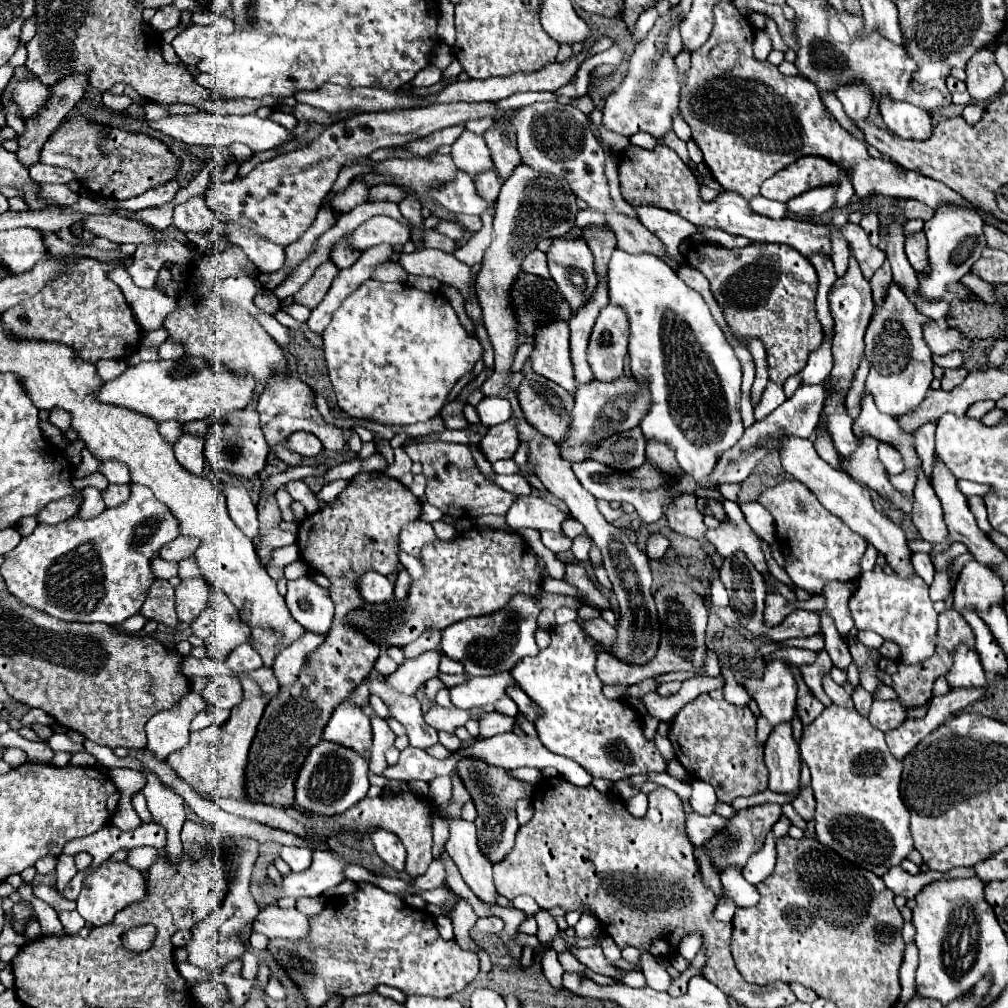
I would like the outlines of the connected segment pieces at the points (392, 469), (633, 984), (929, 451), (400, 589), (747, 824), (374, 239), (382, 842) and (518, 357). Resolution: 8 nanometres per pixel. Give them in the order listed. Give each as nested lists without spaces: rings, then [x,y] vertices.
[[[402,448],[394,450],[394,456],[396,456],[394,464],[392,464],[392,466],[388,466],[388,468],[384,470],[384,474],[386,474],[386,476],[390,476],[390,478],[400,480],[400,478],[402,478],[406,472],[410,472],[412,462],[410,462],[410,460],[408,460],[408,456],[402,452]]]
[[[622,972],[622,982],[630,988],[644,988],[646,979],[640,972]]]
[[[926,424],[922,428],[918,428],[914,432],[914,447],[920,460],[922,460],[922,468],[924,474],[928,478],[928,482],[932,484],[932,468],[934,468],[935,454],[935,431],[937,424]]]
[[[406,568],[398,570],[398,578],[396,578],[396,583],[394,585],[394,597],[396,600],[403,600],[408,595],[408,590],[410,587],[410,574]]]
[[[762,804],[762,806],[752,806],[752,808],[746,808],[746,810],[740,810],[736,816],[730,818],[730,824],[728,824],[726,830],[722,830],[718,836],[714,836],[710,842],[706,842],[706,846],[710,848],[712,862],[720,870],[724,870],[732,864],[744,868],[748,858],[762,848],[766,834],[772,830],[772,826],[778,822],[780,816],[782,816],[780,804]]]
[[[385,215],[372,216],[364,224],[360,224],[352,234],[352,246],[356,250],[372,248],[378,244],[406,244],[410,240],[410,228],[394,218]]]
[[[370,830],[370,838],[374,842],[376,854],[396,872],[404,872],[406,862],[406,850],[402,848],[402,842],[386,830]]]
[[[524,343],[518,347],[516,351],[514,362],[512,363],[512,372],[518,372],[522,369],[525,361],[530,357],[530,354],[534,348],[533,344]]]

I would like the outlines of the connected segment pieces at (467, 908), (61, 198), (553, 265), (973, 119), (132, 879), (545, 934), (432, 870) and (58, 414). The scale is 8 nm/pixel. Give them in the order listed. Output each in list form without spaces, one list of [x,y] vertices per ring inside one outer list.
[[[460,900],[460,902],[456,904],[454,912],[452,912],[454,934],[456,934],[458,944],[460,944],[462,948],[466,948],[466,950],[472,950],[472,952],[476,952],[476,948],[474,948],[476,944],[474,944],[474,940],[468,936],[468,930],[476,924],[476,920],[478,920],[478,916],[476,916],[476,912],[472,910],[472,906],[470,906],[466,900]]]
[[[38,184],[38,198],[46,200],[48,204],[70,206],[78,202],[78,194],[68,188],[68,184]]]
[[[554,238],[548,250],[550,274],[558,286],[558,292],[576,314],[592,298],[596,290],[594,258],[584,240],[562,240]]]
[[[968,104],[968,106],[964,106],[962,116],[964,116],[964,120],[966,120],[968,124],[976,124],[976,122],[980,120],[982,112],[984,112],[982,106],[978,106],[978,104]]]
[[[106,860],[92,874],[88,874],[84,878],[82,890],[80,890],[78,900],[76,900],[76,910],[86,920],[86,924],[104,926],[104,924],[112,922],[116,912],[128,908],[130,904],[142,902],[144,896],[146,896],[146,884],[144,884],[144,876],[142,876],[140,870],[132,868],[126,862]]]
[[[540,910],[536,916],[536,922],[538,922],[538,934],[536,934],[536,938],[540,940],[540,946],[538,946],[538,950],[534,952],[534,960],[536,962],[542,962],[542,952],[544,950],[548,950],[548,948],[552,948],[552,940],[554,940],[554,936],[558,934],[558,926],[556,926],[556,920],[546,912],[546,910]]]
[[[434,858],[428,872],[418,876],[410,886],[414,890],[434,890],[438,886],[444,884],[444,878],[446,878],[446,870],[444,870],[444,862],[442,858]]]
[[[56,408],[54,412],[50,412],[50,420],[48,420],[52,426],[56,426],[58,430],[62,430],[62,432],[66,432],[68,428],[70,428],[70,414],[68,412],[64,412],[64,410],[60,410],[60,408]]]

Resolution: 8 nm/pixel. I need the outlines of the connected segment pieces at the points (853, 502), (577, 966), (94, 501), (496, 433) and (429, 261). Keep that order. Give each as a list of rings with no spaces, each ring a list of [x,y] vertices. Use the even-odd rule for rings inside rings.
[[[788,436],[786,440],[780,442],[780,462],[782,468],[792,474],[796,480],[800,480],[802,484],[806,484],[816,498],[824,504],[826,510],[830,510],[834,516],[838,516],[848,528],[852,528],[854,532],[858,532],[860,536],[864,536],[880,554],[884,554],[888,566],[902,578],[910,578],[914,576],[914,568],[910,562],[910,548],[906,544],[906,536],[902,532],[900,526],[896,526],[890,518],[884,518],[880,512],[874,510],[872,506],[872,498],[870,498],[870,490],[862,484],[858,484],[856,480],[852,480],[846,472],[832,468],[830,464],[826,464],[814,450],[812,442],[806,438],[798,438],[798,436]]]
[[[560,952],[558,954],[558,960],[560,960],[560,964],[564,966],[564,970],[570,970],[570,972],[578,972],[578,974],[584,974],[584,970],[586,970],[586,966],[576,958],[576,956],[572,956],[570,952]]]
[[[86,486],[86,488],[82,490],[82,496],[84,496],[84,504],[82,504],[80,512],[78,512],[80,518],[94,518],[94,516],[98,516],[98,514],[106,508],[98,488],[94,488],[94,486]]]
[[[514,420],[492,426],[490,432],[478,442],[478,448],[482,450],[482,454],[490,464],[494,464],[500,458],[512,458],[518,446],[520,446],[520,440],[518,440]]]
[[[424,248],[412,254],[402,254],[400,264],[406,268],[408,274],[420,274],[436,278],[442,284],[454,286],[464,300],[472,298],[472,288],[476,288],[472,280],[472,266],[460,262],[452,254]]]

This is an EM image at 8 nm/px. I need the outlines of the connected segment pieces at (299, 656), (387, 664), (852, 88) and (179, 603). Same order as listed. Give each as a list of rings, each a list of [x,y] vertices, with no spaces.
[[[306,632],[304,636],[300,636],[292,646],[288,646],[286,650],[282,650],[276,660],[274,660],[274,674],[280,682],[280,686],[286,684],[294,684],[294,680],[298,678],[298,672],[306,660],[306,656],[310,652],[314,652],[318,646],[322,644],[322,636],[314,634],[314,632]]]
[[[380,650],[380,656],[378,656],[376,664],[374,664],[374,670],[380,672],[382,676],[388,676],[388,674],[392,674],[396,668],[398,668],[396,662],[394,662],[394,660],[384,652],[384,650]]]
[[[848,82],[836,88],[836,96],[850,120],[868,118],[872,106],[872,88],[866,82]]]
[[[204,578],[182,580],[180,588],[176,588],[176,612],[182,622],[192,622],[208,604],[210,586]]]

